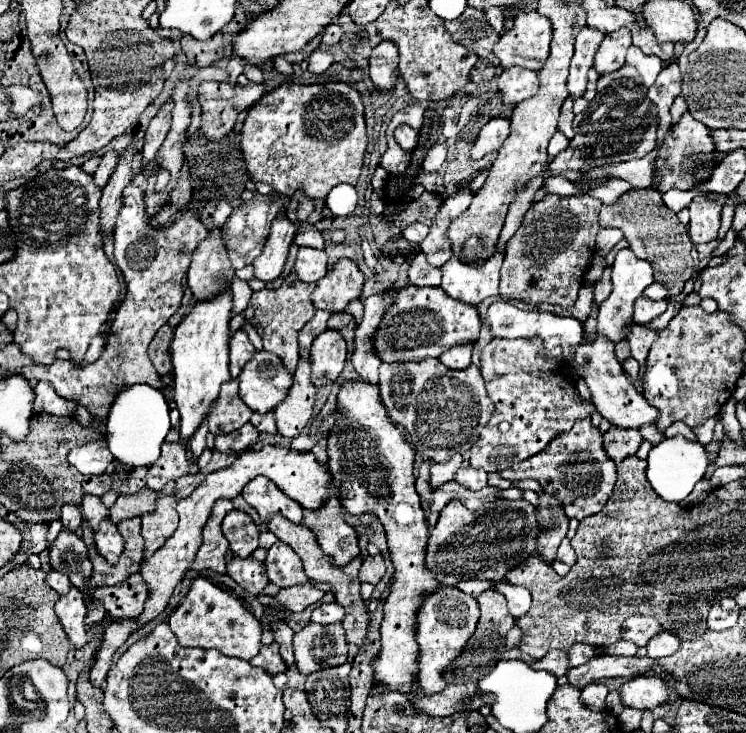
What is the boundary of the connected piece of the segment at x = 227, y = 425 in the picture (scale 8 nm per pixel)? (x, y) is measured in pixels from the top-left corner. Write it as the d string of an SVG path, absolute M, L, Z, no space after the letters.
M230 379L228 383L224 383L220 397L216 399L208 415L210 433L220 435L220 433L236 431L250 421L252 414L253 411L244 407L244 403L238 397L238 379Z

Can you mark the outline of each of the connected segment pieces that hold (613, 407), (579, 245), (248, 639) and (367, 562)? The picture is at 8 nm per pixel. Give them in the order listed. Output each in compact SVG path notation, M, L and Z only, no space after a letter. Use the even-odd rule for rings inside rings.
M594 337L592 341L584 341L578 345L574 359L570 361L570 365L576 369L576 373L588 383L588 389L592 393L592 401L596 405L596 409L602 413L602 417L606 417L612 425L618 427L632 427L632 429L640 429L644 425L652 425L656 423L656 419L660 417L660 413L656 411L656 407L652 407L642 393L638 393L634 389L634 385L630 383L630 379L626 377L626 373L622 371L622 365L618 363L616 355L614 355L614 345L608 343L606 337Z
M552 177L546 179L544 185L552 193L532 203L532 207L524 215L520 229L506 245L506 257L500 271L502 273L500 295L504 299L518 299L530 307L536 307L540 303L570 307L578 299L578 289L582 287L584 279L582 267L588 267L594 253L594 235L600 229L596 219L598 211L602 203L604 205L614 203L616 197L624 195L624 191L630 189L630 183L620 177L612 177L608 183L596 187L580 187L576 181L570 181L566 177ZM574 193L588 193L596 199ZM584 229L586 233L580 233Z
M204 577L194 579L190 591L184 601L168 619L172 633L178 643L184 647L200 647L200 649L218 649L224 655L240 657L250 661L260 651L260 623L258 619L242 605L238 597L230 591L224 591L210 583Z
M380 553L374 557L366 557L360 567L360 579L372 585L376 585L384 573L386 573L386 567L384 567L384 557Z

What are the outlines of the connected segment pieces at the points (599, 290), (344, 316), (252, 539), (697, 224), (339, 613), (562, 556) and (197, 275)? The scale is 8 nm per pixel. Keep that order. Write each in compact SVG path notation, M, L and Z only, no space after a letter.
M606 267L604 273L602 273L602 277L600 277L600 281L596 281L596 285L594 285L594 299L596 299L596 303L602 303L610 295L610 291L612 291L610 267Z
M334 313L330 319L328 319L328 327L330 329L336 329L336 331L342 331L342 329L348 329L348 327L354 327L356 321L352 315L348 313Z
M232 509L222 521L222 531L236 557L248 557L258 547L260 531L252 517L244 511Z
M710 193L696 195L690 203L690 227L688 227L690 239L694 243L708 243L708 241L716 239L718 229L720 229L720 215L722 215L722 207L720 207L720 203L716 203L716 199L710 199Z
M324 603L312 611L312 621L320 625L342 623L342 619L344 619L344 607L340 607L338 603Z
M566 537L562 543L560 543L558 551L556 551L556 557L554 557L554 559L564 562L570 567L576 562L576 554L574 549L572 549L568 537Z
M214 227L204 243L196 247L188 269L188 285L196 299L208 299L222 289L222 281L234 277L234 267L224 251L224 239L220 239L222 227Z

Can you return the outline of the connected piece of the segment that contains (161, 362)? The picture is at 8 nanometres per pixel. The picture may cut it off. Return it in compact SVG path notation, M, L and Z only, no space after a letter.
M170 325L160 327L160 331L156 333L156 337L152 339L150 347L148 347L148 357L152 359L152 365L156 367L156 371L160 375L170 373L172 363L170 363L170 341L172 341L174 329Z

